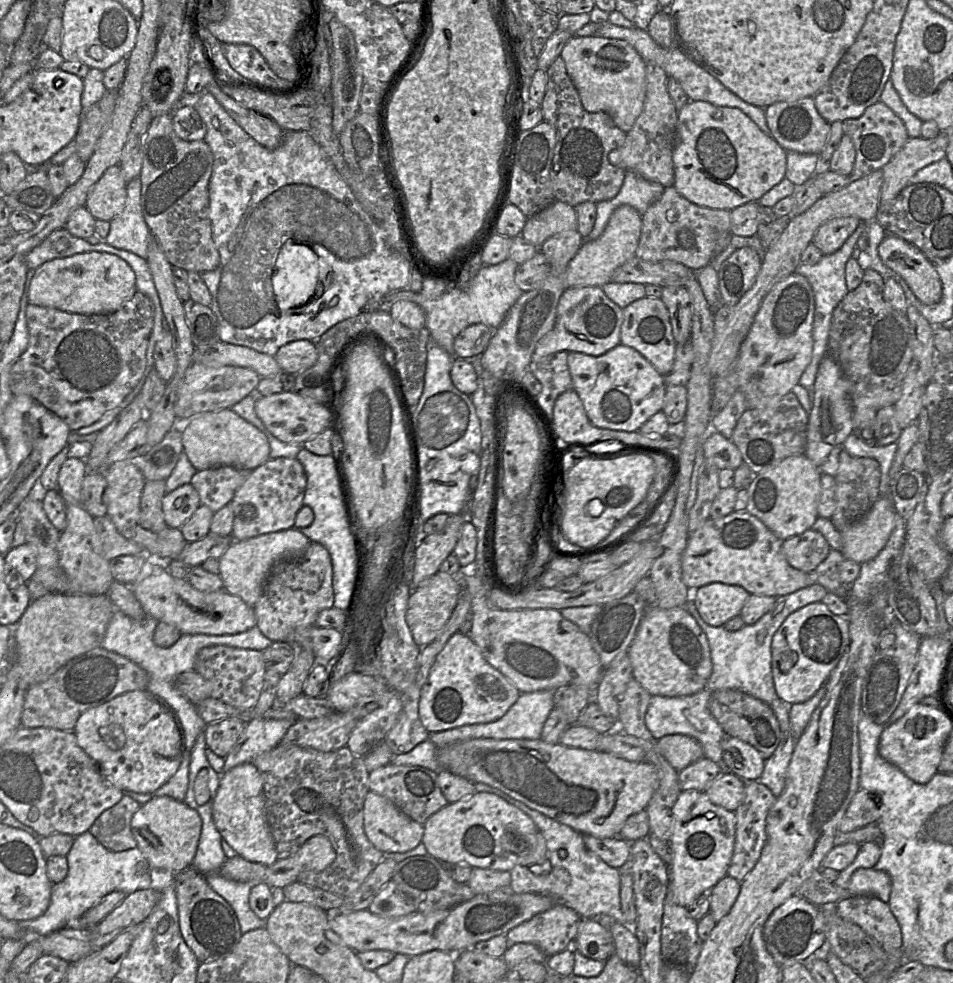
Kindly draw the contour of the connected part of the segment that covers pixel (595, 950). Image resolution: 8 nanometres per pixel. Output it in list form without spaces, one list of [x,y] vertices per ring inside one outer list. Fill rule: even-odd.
[[[581,918],[572,947],[574,951],[594,960],[606,961],[615,953],[610,930],[594,918]]]

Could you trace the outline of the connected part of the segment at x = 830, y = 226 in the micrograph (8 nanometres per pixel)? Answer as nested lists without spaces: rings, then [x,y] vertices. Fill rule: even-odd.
[[[857,217],[831,219],[818,228],[812,242],[823,255],[833,254],[844,245],[861,223]]]

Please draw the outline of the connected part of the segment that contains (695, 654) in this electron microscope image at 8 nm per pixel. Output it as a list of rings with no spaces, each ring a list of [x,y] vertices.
[[[646,604],[646,612],[627,650],[633,678],[651,696],[688,696],[702,690],[712,672],[707,637],[685,609],[661,609]]]

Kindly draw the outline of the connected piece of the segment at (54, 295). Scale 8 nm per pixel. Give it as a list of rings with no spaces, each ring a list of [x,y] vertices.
[[[85,252],[45,262],[35,270],[28,303],[73,314],[100,315],[117,311],[137,292],[130,265],[117,255]]]

